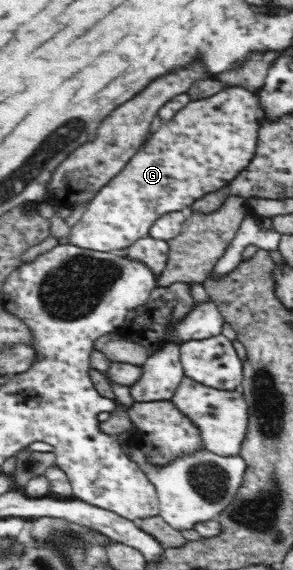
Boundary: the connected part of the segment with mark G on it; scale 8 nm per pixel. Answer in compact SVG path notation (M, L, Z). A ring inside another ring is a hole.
M229 86L207 99L190 101L173 118L153 127L153 134L136 151L136 155L93 195L82 217L69 227L66 237L68 243L96 252L125 251L138 239L149 236L151 225L161 215L186 211L197 199L221 189L239 171L243 171L255 156L259 119L263 113L257 92L239 86Z

